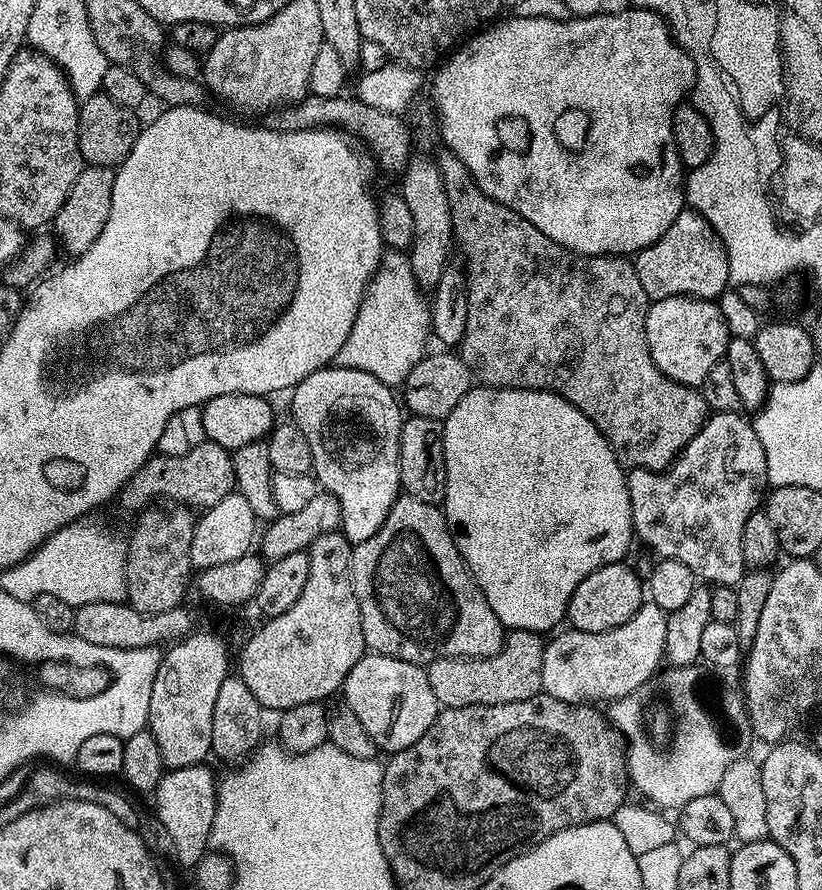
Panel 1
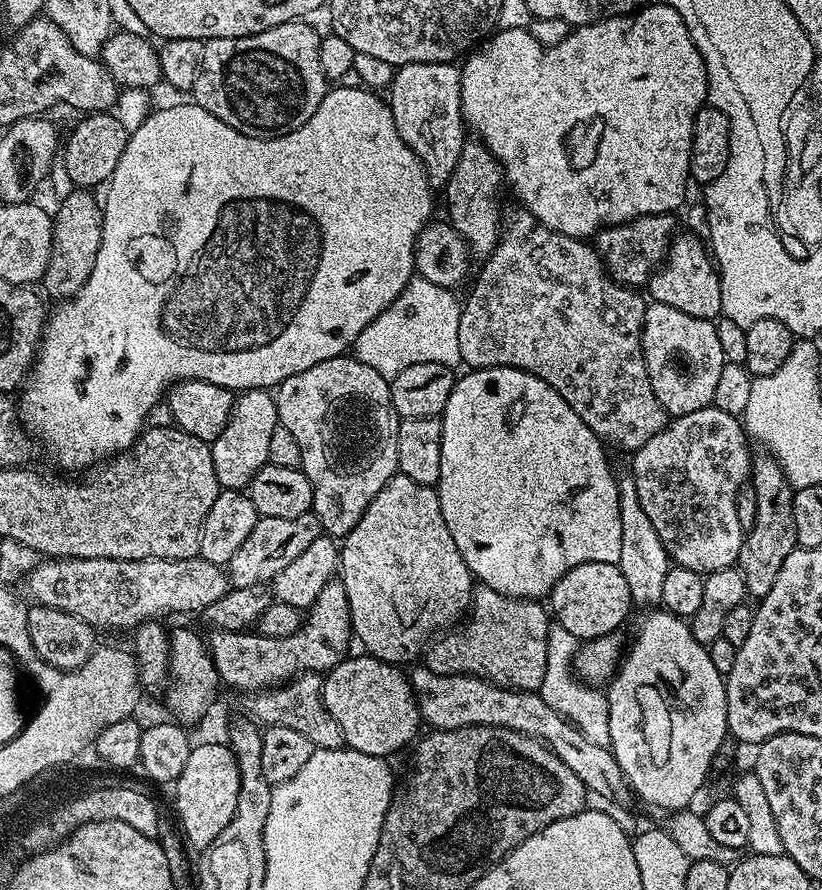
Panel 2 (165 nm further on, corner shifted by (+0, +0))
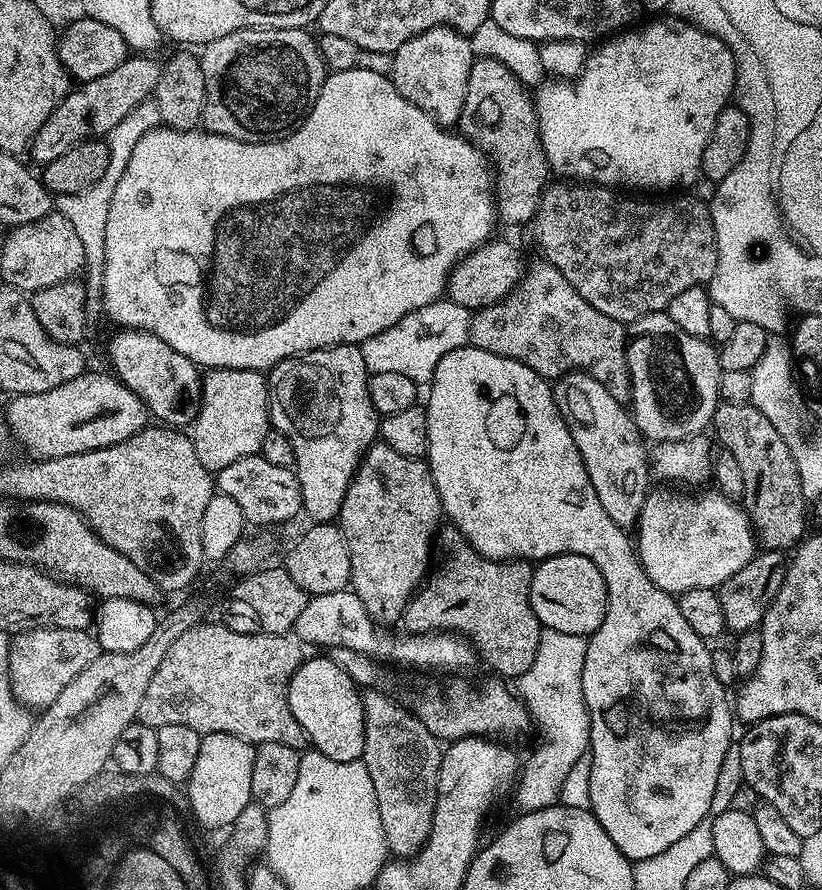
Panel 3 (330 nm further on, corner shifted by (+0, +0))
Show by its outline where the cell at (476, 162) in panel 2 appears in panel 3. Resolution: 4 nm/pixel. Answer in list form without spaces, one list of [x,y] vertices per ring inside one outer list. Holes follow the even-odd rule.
[[[485,56],[473,59],[470,82],[466,82],[466,102],[462,106],[458,131],[465,140],[472,141],[481,152],[491,157],[498,169],[494,192],[498,197],[499,223],[527,225],[531,222],[540,205],[540,195],[550,183],[550,169],[540,141],[540,122],[536,118],[533,97],[525,84],[502,62]]]

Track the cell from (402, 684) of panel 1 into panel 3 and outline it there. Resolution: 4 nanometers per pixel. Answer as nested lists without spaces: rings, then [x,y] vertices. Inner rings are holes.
[[[320,654],[305,659],[288,683],[290,714],[298,718],[298,726],[306,730],[309,745],[334,762],[360,760],[364,744],[364,712],[361,689],[345,671],[338,669]]]

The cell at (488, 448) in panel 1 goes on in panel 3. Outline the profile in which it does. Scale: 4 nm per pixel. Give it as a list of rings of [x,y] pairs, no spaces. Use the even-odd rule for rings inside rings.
[[[465,346],[458,350],[450,350],[450,354],[446,354],[446,358],[442,358],[442,362],[438,362],[438,366],[434,370],[430,383],[427,385],[428,404],[426,403],[426,411],[428,414],[428,468],[432,472],[434,478],[434,486],[440,495],[440,506],[445,517],[450,519],[451,527],[457,528],[465,538],[470,542],[470,546],[474,546],[474,550],[478,554],[482,554],[487,560],[523,560],[525,562],[539,562],[550,558],[551,556],[561,556],[562,554],[582,554],[582,558],[590,558],[594,562],[594,566],[598,566],[598,570],[602,570],[604,581],[608,587],[608,618],[606,621],[606,632],[609,632],[612,637],[608,640],[608,645],[605,648],[596,648],[596,646],[589,646],[586,650],[586,662],[582,670],[582,692],[585,694],[586,706],[589,710],[590,718],[590,736],[589,749],[592,757],[592,765],[590,766],[590,792],[591,792],[591,812],[596,815],[598,822],[602,826],[602,830],[606,830],[606,834],[610,834],[610,842],[614,842],[614,846],[618,846],[618,850],[622,850],[622,854],[628,860],[637,862],[646,858],[653,858],[654,855],[660,854],[662,850],[669,849],[674,842],[681,841],[685,838],[694,826],[698,825],[704,817],[706,817],[707,810],[710,809],[710,802],[713,801],[714,788],[718,781],[718,772],[722,767],[724,757],[728,745],[733,743],[734,736],[732,736],[732,720],[734,721],[734,708],[730,703],[730,696],[728,700],[729,689],[722,682],[718,682],[718,678],[714,678],[714,666],[712,665],[712,654],[709,645],[698,634],[694,634],[694,630],[690,630],[690,625],[686,623],[686,618],[682,618],[682,610],[678,603],[677,597],[671,592],[662,590],[658,586],[654,586],[654,582],[650,582],[650,578],[646,574],[646,570],[640,565],[640,559],[634,549],[634,540],[625,529],[618,526],[618,522],[614,522],[614,518],[610,518],[610,514],[606,514],[602,502],[598,502],[598,494],[594,494],[594,485],[590,482],[590,474],[586,474],[586,466],[582,462],[582,454],[578,450],[578,446],[574,446],[574,438],[570,434],[570,430],[566,426],[564,416],[558,410],[556,405],[556,397],[552,395],[552,384],[545,380],[534,370],[530,370],[530,366],[526,366],[522,362],[518,362],[514,358],[506,358],[502,354],[490,354],[490,350],[482,350],[481,348],[474,348]]]

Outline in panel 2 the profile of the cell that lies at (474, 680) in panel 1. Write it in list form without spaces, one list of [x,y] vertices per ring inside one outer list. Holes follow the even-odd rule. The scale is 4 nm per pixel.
[[[477,583],[464,629],[433,639],[423,653],[423,666],[438,675],[476,676],[498,687],[539,693],[542,678],[546,678],[550,623],[549,609],[542,605],[540,600],[519,600]]]

